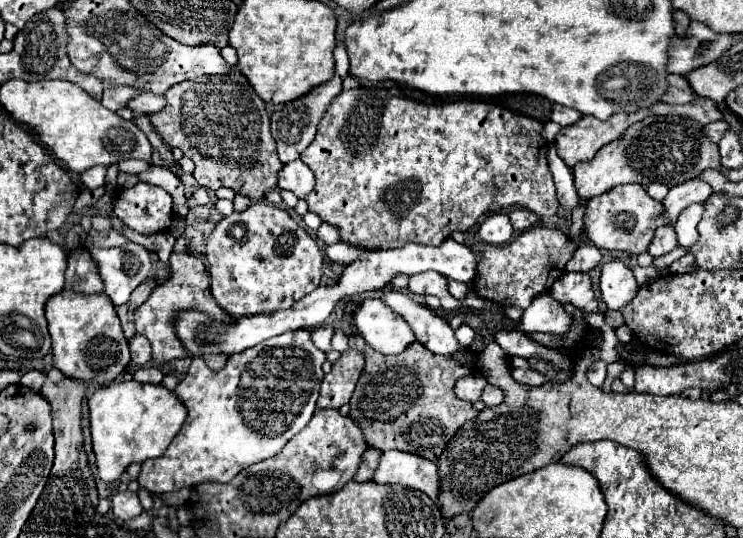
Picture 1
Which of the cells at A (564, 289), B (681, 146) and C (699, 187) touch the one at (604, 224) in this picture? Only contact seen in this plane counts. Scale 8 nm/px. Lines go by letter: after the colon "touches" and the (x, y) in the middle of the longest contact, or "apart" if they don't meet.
A: apart
B: touches (617, 185)
C: touches (663, 212)

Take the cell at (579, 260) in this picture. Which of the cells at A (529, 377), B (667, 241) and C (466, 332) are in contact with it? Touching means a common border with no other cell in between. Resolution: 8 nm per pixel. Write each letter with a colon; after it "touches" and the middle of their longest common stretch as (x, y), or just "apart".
A: apart
B: apart
C: apart

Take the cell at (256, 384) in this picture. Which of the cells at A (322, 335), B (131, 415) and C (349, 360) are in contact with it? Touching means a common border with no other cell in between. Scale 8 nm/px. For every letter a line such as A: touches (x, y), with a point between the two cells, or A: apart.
A: touches (313, 343)
B: touches (176, 433)
C: touches (319, 391)

